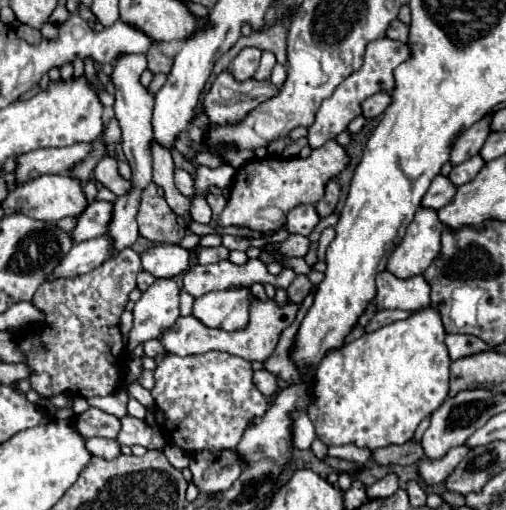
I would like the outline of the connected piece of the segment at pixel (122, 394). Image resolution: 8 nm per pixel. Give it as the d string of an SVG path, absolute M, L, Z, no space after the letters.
M116 390L114 394L108 394L106 398L89 398L87 399L90 406L96 406L116 418L126 416L126 404L128 404L128 392L126 390Z

